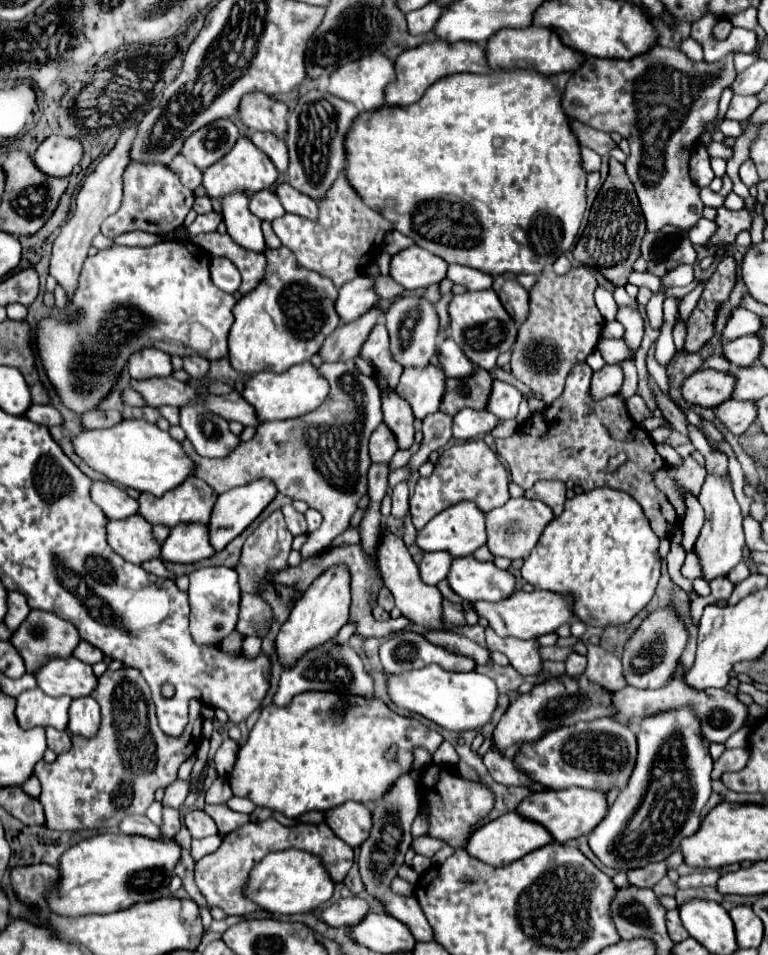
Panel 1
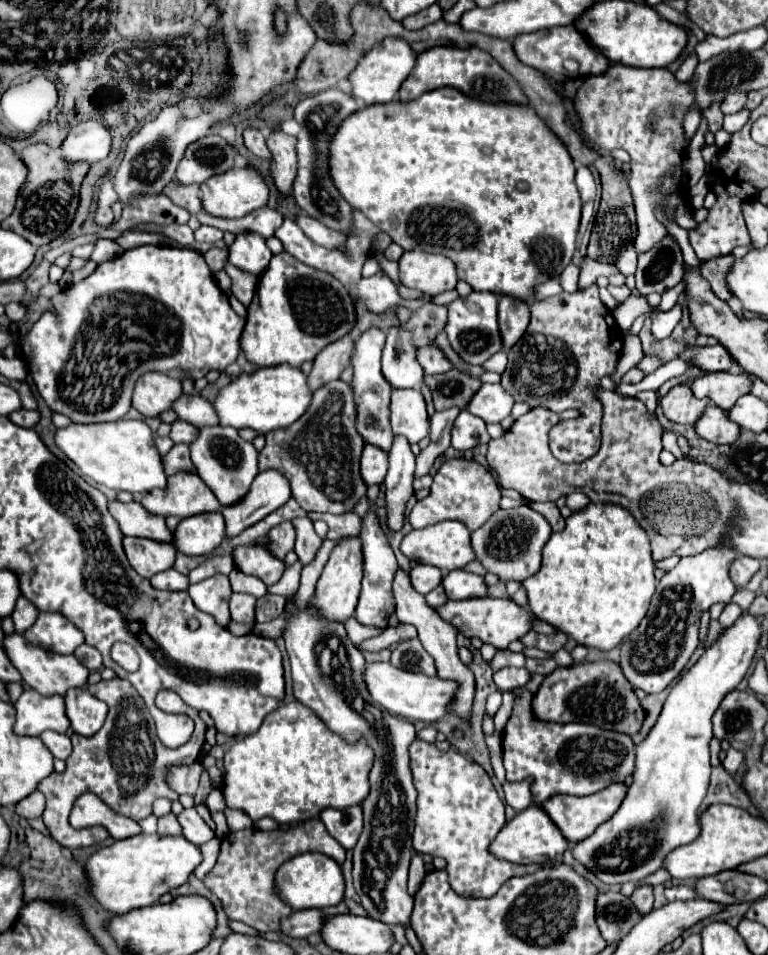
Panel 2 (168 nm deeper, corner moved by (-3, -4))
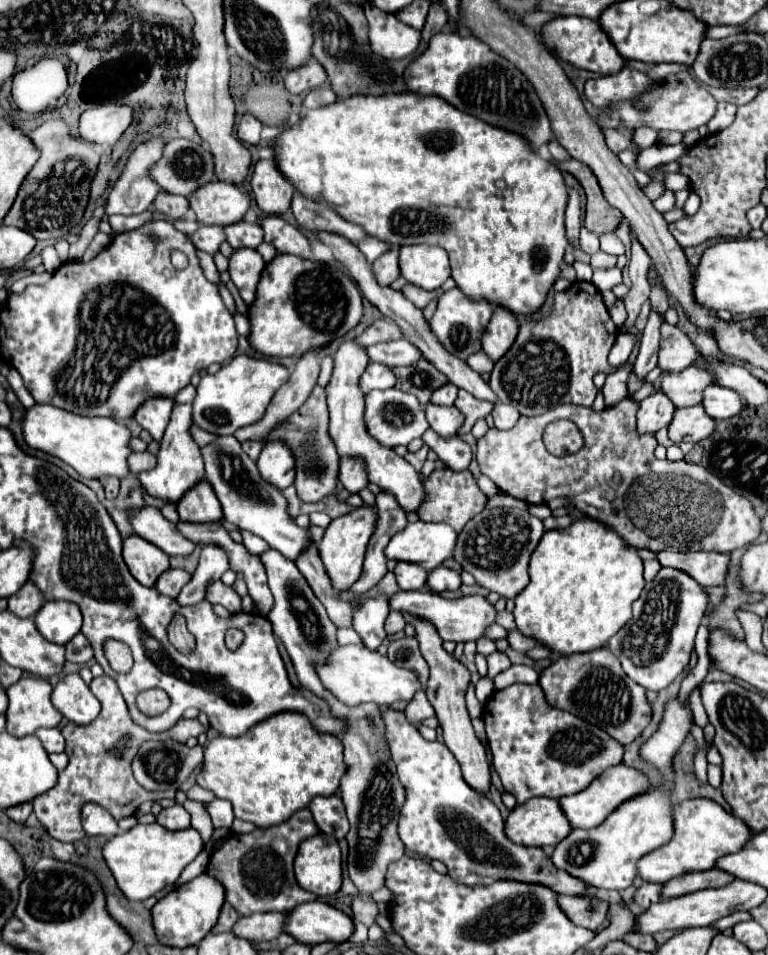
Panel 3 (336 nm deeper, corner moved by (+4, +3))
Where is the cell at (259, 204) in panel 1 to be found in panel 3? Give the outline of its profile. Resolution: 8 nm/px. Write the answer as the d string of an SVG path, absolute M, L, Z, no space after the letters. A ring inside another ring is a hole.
M259 219L253 221L237 221L235 225L227 225L223 227L227 241L233 249L239 247L257 247L259 241L263 241L263 227L259 223Z

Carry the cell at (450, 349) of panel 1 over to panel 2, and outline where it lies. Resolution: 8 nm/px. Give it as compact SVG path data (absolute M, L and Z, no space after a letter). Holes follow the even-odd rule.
M432 346L418 348L418 364L422 364L422 370L426 376L428 374L442 374L442 372L448 372L454 368L450 364L450 360L446 360L442 350L432 348Z

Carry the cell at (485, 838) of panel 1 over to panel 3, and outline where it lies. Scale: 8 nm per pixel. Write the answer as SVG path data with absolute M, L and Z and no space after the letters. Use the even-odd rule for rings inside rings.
M533 797L531 801L517 805L505 821L507 837L523 847L555 847L569 831L571 825L557 799L549 797Z

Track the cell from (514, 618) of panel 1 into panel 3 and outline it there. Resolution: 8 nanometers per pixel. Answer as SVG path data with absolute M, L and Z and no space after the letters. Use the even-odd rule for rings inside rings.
M399 591L389 599L389 605L395 611L409 611L417 617L431 621L443 641L455 641L455 643L481 639L485 635L487 627L493 625L495 617L497 617L495 605L489 603L483 595L463 595L463 597L455 597L455 599L445 599L445 597L421 593L421 591Z

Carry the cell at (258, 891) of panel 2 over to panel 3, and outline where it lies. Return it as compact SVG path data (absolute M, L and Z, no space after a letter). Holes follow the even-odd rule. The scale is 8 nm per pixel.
M301 809L281 825L273 825L267 829L255 829L245 835L229 835L221 849L217 849L207 867L207 875L217 879L225 889L225 901L233 905L233 909L249 917L261 911L291 911L307 901L317 899L307 891L301 891L295 879L287 879L287 871L293 869L293 859L301 841L319 835L319 827L315 825L311 811Z

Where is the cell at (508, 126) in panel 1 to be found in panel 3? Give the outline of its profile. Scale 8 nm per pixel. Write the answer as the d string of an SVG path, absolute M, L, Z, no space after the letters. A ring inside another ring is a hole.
M391 93L391 95L355 95L351 99L341 99L335 105L315 109L295 123L291 129L281 133L275 139L275 153L277 165L287 175L287 179L307 197L321 195L329 205L335 207L339 215L343 215L351 223L359 223L367 229L369 235L391 243L391 245L407 245L407 243L427 243L443 247L451 259L451 277L455 279L457 287L465 291L469 297L487 299L493 305L503 305L513 313L533 313L545 301L547 291L551 289L553 281L559 275L559 265L563 263L563 255L567 249L567 235L565 235L565 207L567 207L567 185L563 173L547 159L543 159L531 145L511 133L507 129L499 129L495 125L487 125L485 121L467 115L455 109L451 103L437 95L419 95L419 93Z

